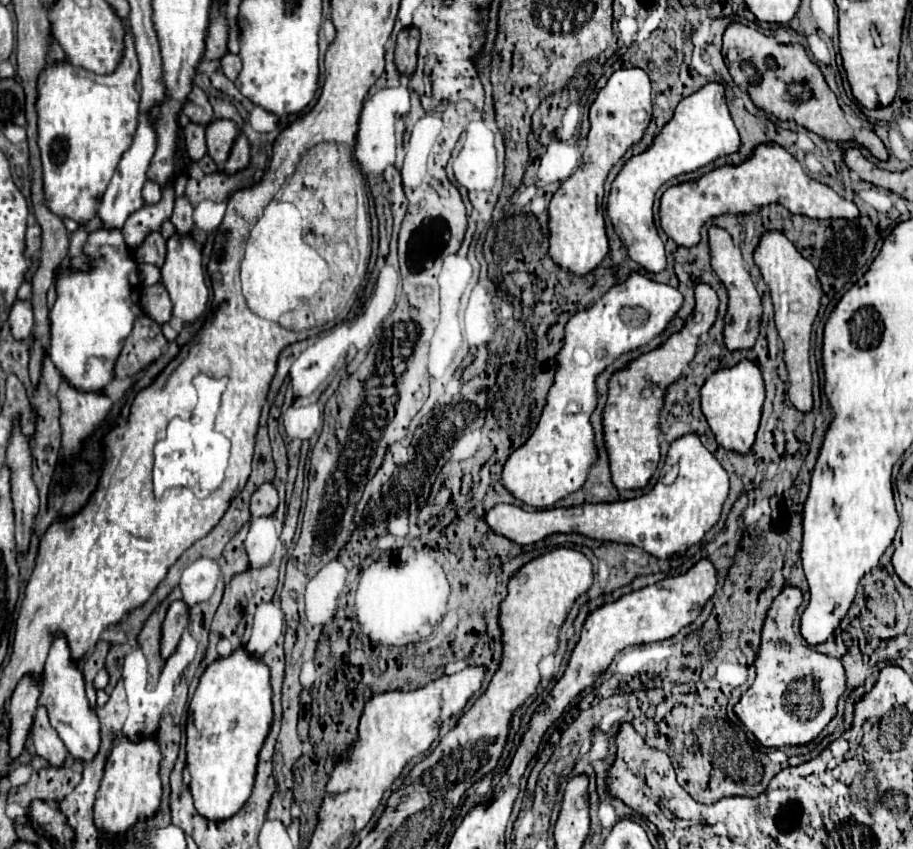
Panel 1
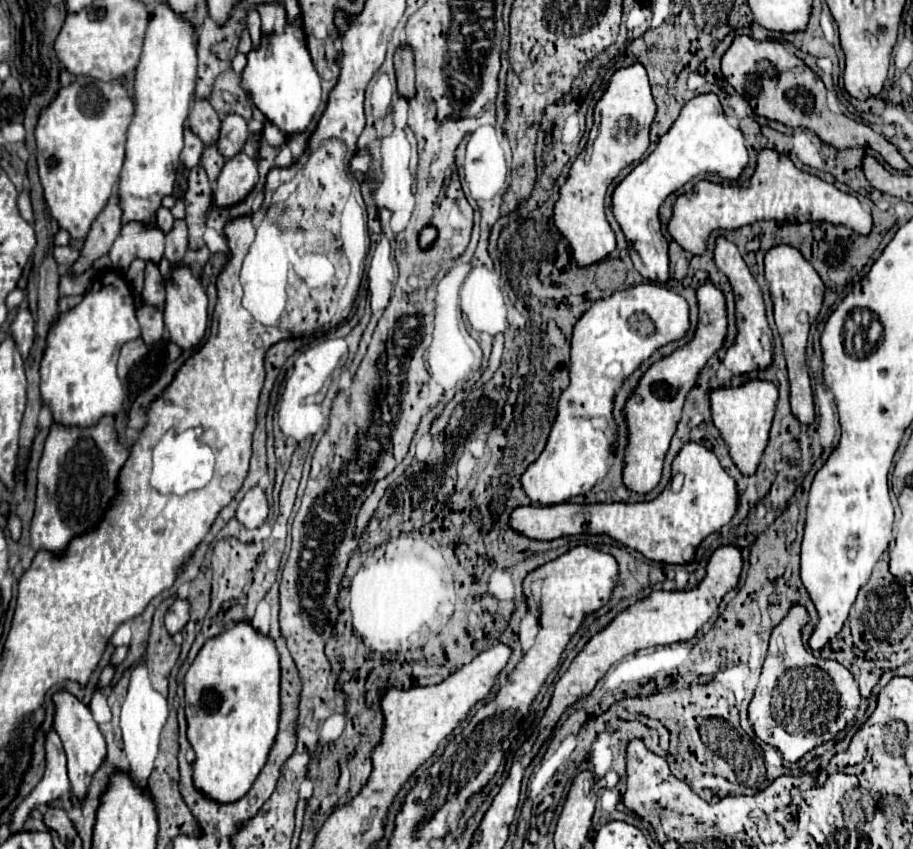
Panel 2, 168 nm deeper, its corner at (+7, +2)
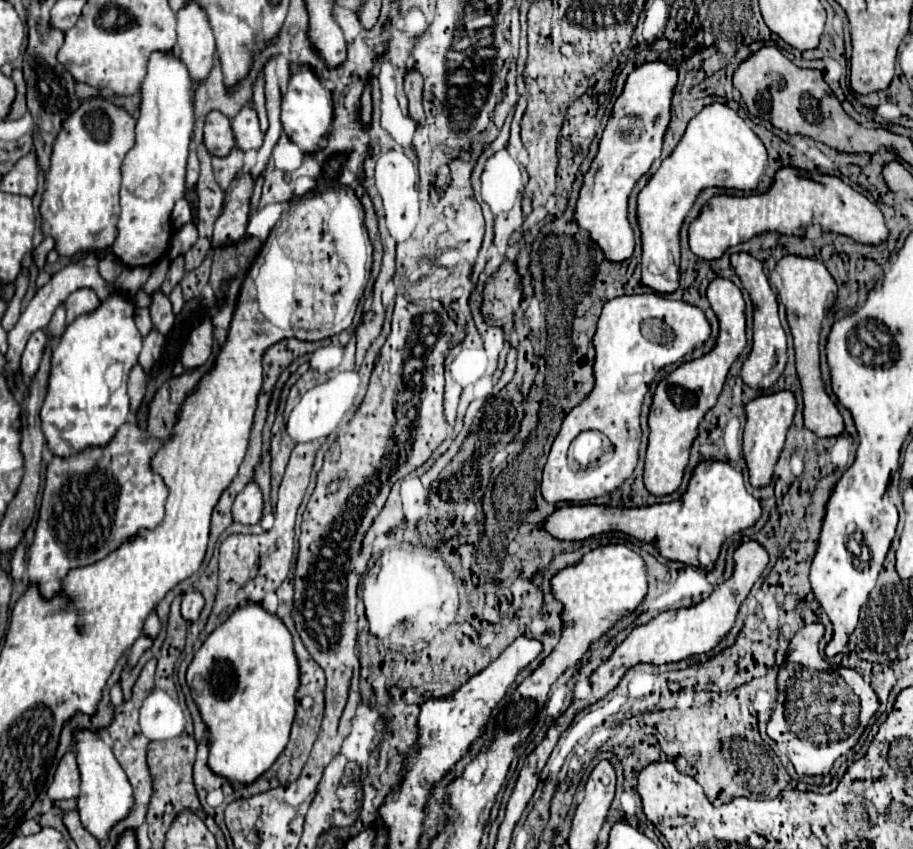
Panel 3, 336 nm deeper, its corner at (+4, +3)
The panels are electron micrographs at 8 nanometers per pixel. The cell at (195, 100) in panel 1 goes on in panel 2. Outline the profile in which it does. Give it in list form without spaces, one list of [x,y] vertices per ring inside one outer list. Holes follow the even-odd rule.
[[[207,101],[193,103],[191,113],[189,113],[189,125],[191,125],[191,131],[197,133],[205,145],[217,143],[221,121],[217,117],[217,111]]]

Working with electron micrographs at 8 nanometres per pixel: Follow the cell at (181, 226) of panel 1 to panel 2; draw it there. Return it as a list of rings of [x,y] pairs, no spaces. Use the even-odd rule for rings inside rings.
[[[175,221],[175,227],[165,235],[165,259],[171,267],[179,267],[187,251],[187,225],[185,221]]]

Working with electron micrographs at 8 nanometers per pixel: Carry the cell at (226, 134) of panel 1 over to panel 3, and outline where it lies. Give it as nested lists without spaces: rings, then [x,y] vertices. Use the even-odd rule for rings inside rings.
[[[242,108],[238,116],[232,118],[232,132],[234,132],[236,148],[240,148],[242,152],[258,150],[262,146],[264,134],[260,130],[258,116],[252,108]]]

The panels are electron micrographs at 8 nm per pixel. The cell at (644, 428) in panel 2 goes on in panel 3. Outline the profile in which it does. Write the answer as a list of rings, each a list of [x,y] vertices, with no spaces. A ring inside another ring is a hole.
[[[716,278],[714,282],[710,282],[706,296],[720,324],[716,346],[706,356],[684,362],[670,374],[666,374],[664,380],[658,382],[652,398],[652,408],[648,416],[650,434],[644,462],[644,486],[654,496],[672,494],[674,490],[678,490],[688,462],[690,444],[696,438],[698,424],[702,416],[716,404],[716,398],[724,386],[732,362],[740,356],[740,352],[746,346],[746,306],[740,290],[730,280]]]

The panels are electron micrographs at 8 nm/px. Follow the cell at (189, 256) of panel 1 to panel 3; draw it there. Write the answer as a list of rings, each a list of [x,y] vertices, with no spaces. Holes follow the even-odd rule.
[[[202,318],[200,324],[190,332],[188,342],[184,344],[182,350],[182,364],[186,370],[198,368],[202,366],[210,354],[212,354],[212,320],[210,318]]]

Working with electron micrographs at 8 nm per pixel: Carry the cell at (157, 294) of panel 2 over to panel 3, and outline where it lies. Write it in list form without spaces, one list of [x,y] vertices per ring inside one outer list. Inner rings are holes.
[[[156,290],[152,294],[152,304],[150,304],[150,314],[152,314],[152,322],[154,328],[160,334],[168,334],[168,330],[174,324],[174,312],[172,312],[172,304],[166,298],[166,294],[162,290]]]

